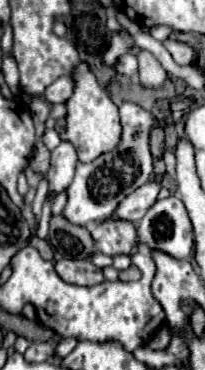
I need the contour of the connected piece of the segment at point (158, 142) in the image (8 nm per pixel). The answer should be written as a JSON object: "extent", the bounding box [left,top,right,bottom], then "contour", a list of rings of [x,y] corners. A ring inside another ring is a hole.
{"extent":[151,126,165,158],"contour":[[[157,126],[153,132],[151,132],[151,152],[155,158],[163,158],[163,152],[165,152],[165,134],[163,130]]]}

